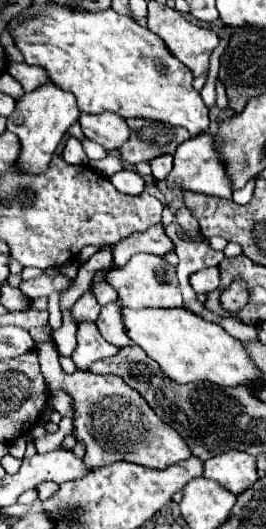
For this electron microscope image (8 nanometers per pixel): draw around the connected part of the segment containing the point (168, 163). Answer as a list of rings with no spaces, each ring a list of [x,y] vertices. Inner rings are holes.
[[[164,153],[162,157],[156,157],[154,161],[150,161],[150,167],[152,167],[154,179],[158,179],[158,181],[164,179],[170,173],[170,169],[172,169],[172,155]]]

